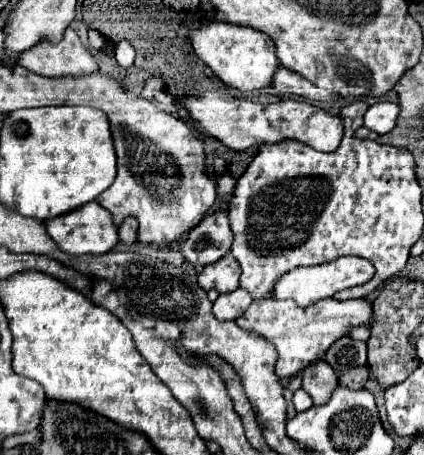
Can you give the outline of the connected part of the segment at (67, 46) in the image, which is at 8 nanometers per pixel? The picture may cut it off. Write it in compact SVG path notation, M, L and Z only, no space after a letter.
M67 28L57 44L41 40L37 46L17 54L17 62L41 76L83 76L97 72L95 58L85 50L73 28Z

